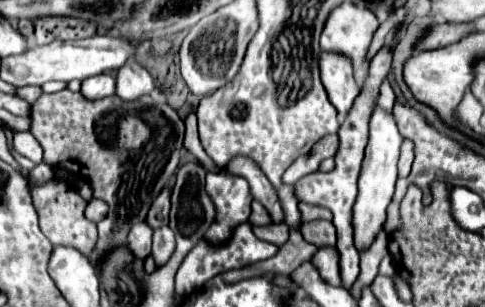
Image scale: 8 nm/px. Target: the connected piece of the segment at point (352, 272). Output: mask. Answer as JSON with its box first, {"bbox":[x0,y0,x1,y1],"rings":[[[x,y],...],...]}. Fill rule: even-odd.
{"bbox":[295,43,391,289],"rings":[[[387,43],[373,59],[369,65],[369,75],[365,79],[365,83],[361,85],[361,93],[357,95],[353,107],[349,109],[349,115],[343,119],[341,127],[339,127],[339,149],[335,153],[335,167],[329,173],[323,171],[315,171],[309,173],[305,177],[301,177],[295,187],[295,199],[299,203],[309,203],[309,205],[319,205],[319,207],[327,207],[333,213],[333,223],[337,227],[337,251],[341,255],[341,279],[345,289],[351,289],[351,285],[355,283],[357,275],[359,275],[359,251],[353,245],[353,227],[351,227],[351,213],[353,213],[353,201],[357,197],[357,177],[359,177],[359,167],[363,161],[363,151],[365,145],[369,141],[369,117],[373,113],[375,101],[379,97],[379,87],[383,83],[383,79],[389,75],[391,69],[391,45]]]}

